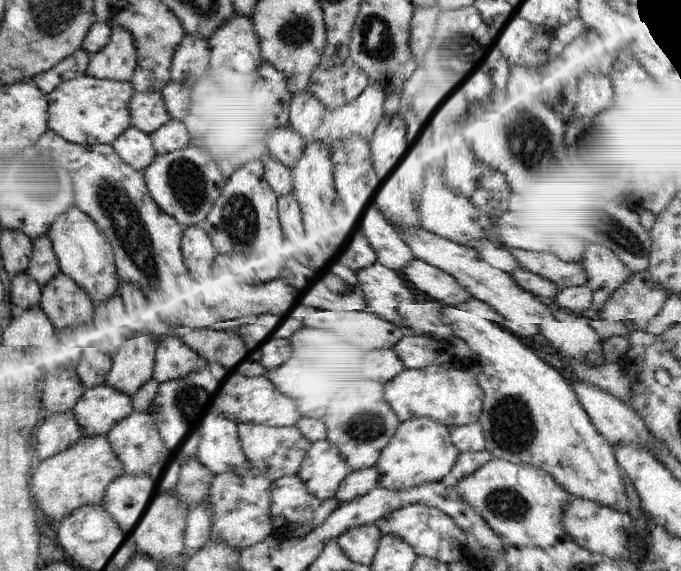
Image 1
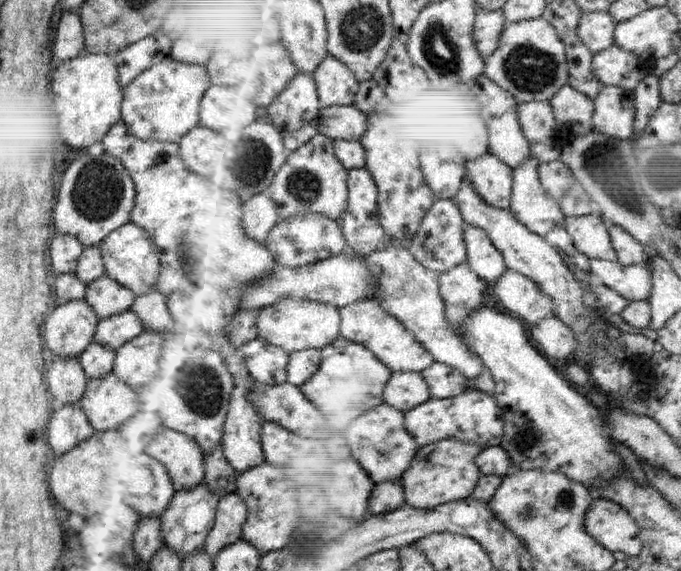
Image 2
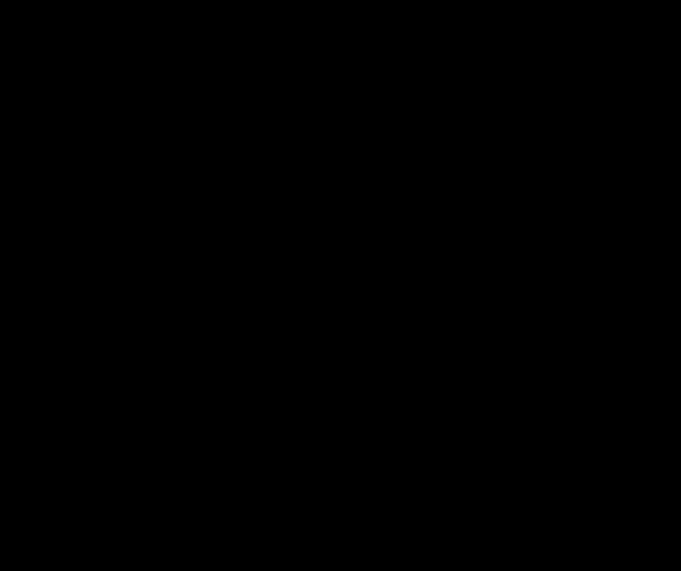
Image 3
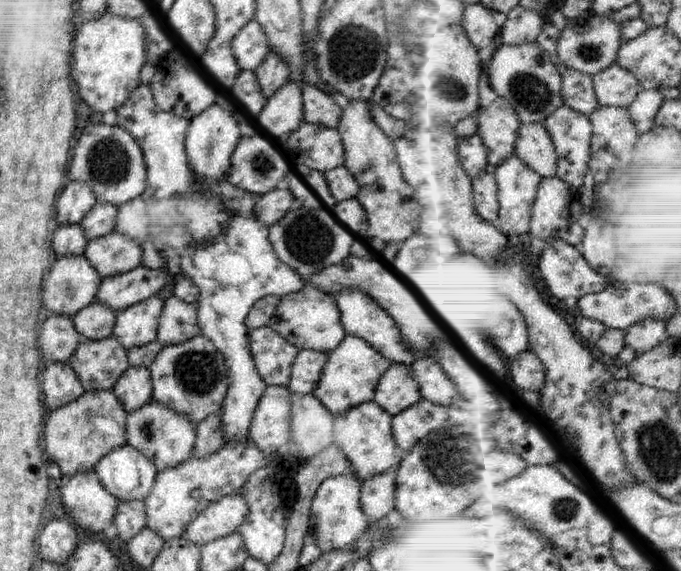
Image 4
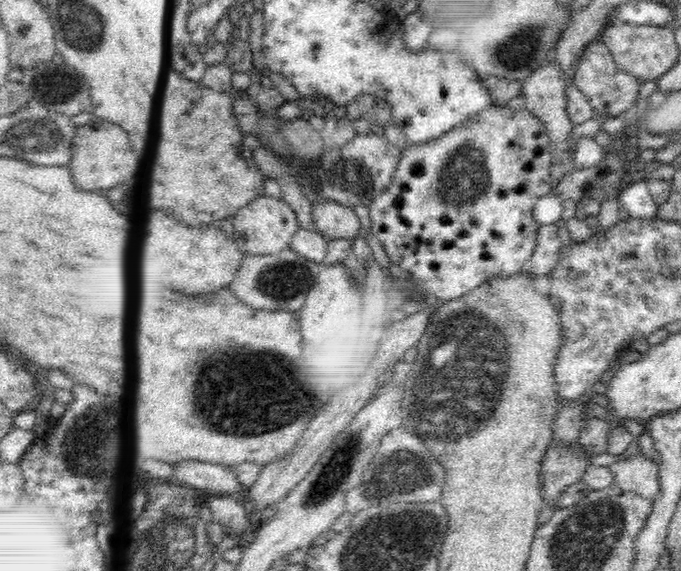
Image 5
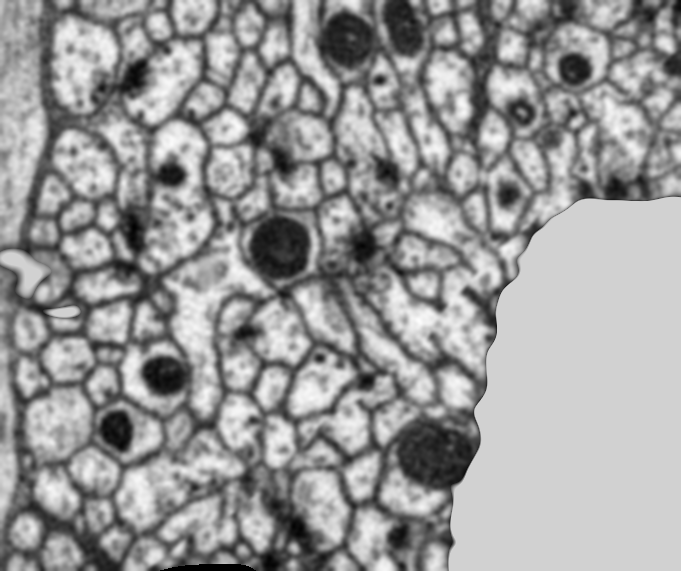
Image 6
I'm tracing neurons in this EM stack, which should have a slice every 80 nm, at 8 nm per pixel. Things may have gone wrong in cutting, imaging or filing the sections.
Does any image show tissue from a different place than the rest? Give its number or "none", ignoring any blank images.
5

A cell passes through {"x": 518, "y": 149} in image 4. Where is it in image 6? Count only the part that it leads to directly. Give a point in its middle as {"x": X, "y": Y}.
{"x": 526, "y": 155}

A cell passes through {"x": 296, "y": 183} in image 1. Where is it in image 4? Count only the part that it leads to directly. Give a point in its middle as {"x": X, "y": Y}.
{"x": 389, "y": 205}

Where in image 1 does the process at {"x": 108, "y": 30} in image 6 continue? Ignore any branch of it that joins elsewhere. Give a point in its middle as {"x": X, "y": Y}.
{"x": 12, "y": 116}

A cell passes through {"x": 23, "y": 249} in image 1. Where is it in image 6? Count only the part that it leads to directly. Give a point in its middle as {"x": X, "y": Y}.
{"x": 51, "y": 194}

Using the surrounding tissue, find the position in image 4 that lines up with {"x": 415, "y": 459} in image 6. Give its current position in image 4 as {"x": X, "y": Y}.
{"x": 436, "y": 461}

